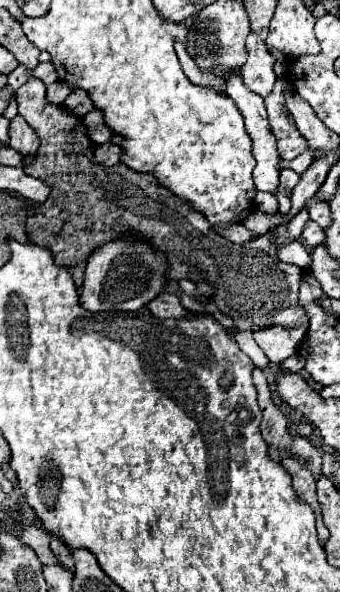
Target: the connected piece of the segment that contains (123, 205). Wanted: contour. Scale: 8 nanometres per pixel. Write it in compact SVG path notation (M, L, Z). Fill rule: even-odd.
M30 77L28 83L16 91L16 101L18 113L40 137L40 147L24 173L52 187L50 197L30 213L26 233L30 241L50 247L58 265L70 267L86 259L96 245L110 241L116 233L136 229L138 235L152 237L156 245L168 249L172 279L188 279L192 273L202 275L202 281L214 289L214 305L234 321L238 331L260 331L272 325L308 329L308 317L298 303L302 269L278 259L278 249L302 235L302 227L310 219L308 209L302 209L290 223L250 243L236 245L218 235L192 203L160 185L152 173L136 173L124 163L116 163L112 169L96 165L96 143L88 135L84 119L64 105L52 105L46 99L46 85L40 79Z

